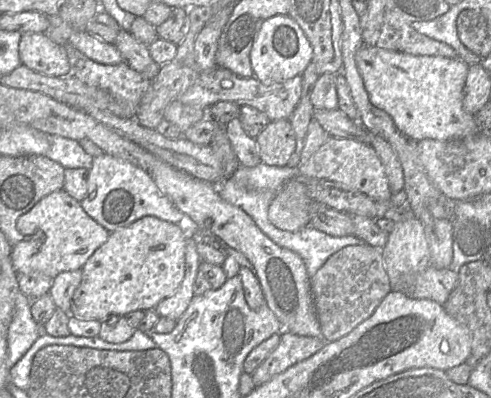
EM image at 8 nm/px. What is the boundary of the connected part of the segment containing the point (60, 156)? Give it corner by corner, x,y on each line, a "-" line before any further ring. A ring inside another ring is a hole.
48,135
49,150
46,157
59,163
63,168
86,168
89,170
93,158
80,145
79,141
57,135

